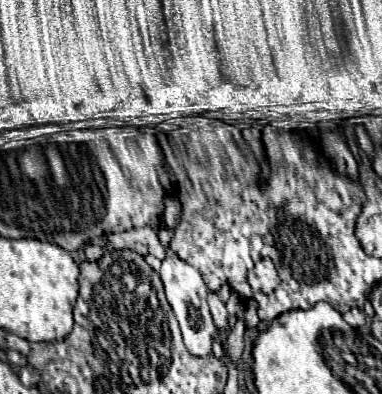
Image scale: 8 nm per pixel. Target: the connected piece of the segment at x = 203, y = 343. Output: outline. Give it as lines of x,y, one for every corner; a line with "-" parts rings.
171,256
171,258
163,260
159,276
161,276
163,286
165,286
167,302
171,304
175,318
179,320
179,326
183,332
183,342
185,342
187,350
195,356
207,356
211,352
211,340
215,334
215,324
213,324
211,312
209,312
207,286
203,282
201,274
193,266
189,266
187,262
179,260
177,256

